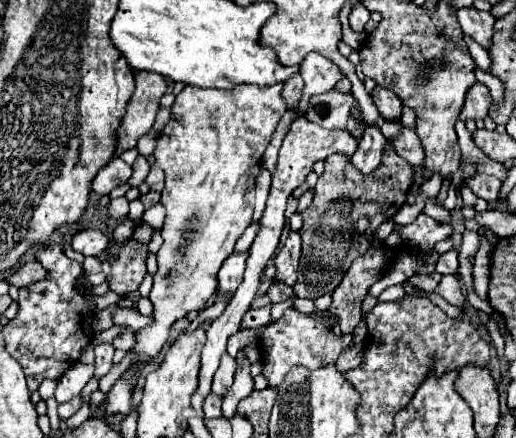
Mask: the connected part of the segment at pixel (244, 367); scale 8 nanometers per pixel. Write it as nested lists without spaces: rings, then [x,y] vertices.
[[[242,351],[238,353],[236,361],[238,361],[238,369],[236,369],[236,375],[234,375],[234,385],[224,395],[224,405],[222,405],[222,415],[226,419],[230,419],[230,417],[236,415],[238,403],[242,399],[246,399],[252,393],[252,389],[254,389],[254,379],[250,375],[250,363],[244,359]]]

